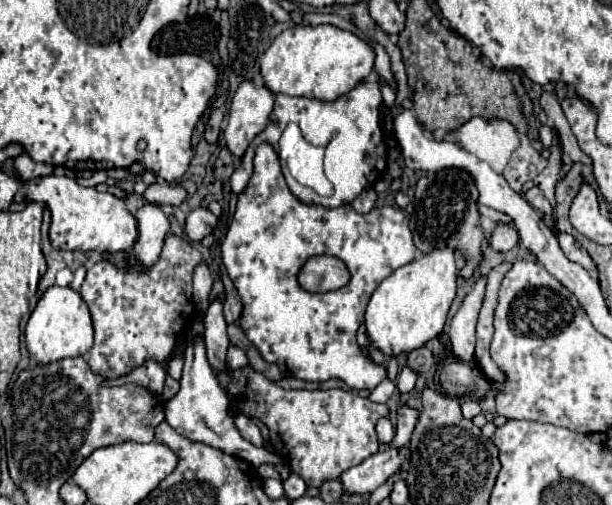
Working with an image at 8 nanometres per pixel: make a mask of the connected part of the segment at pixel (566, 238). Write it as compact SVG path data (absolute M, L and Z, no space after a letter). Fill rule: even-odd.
M559 233L557 235L559 245L563 249L563 253L567 255L567 259L571 259L573 263L579 263L581 267L585 267L587 271L595 271L595 261L589 257L589 253L567 233Z

